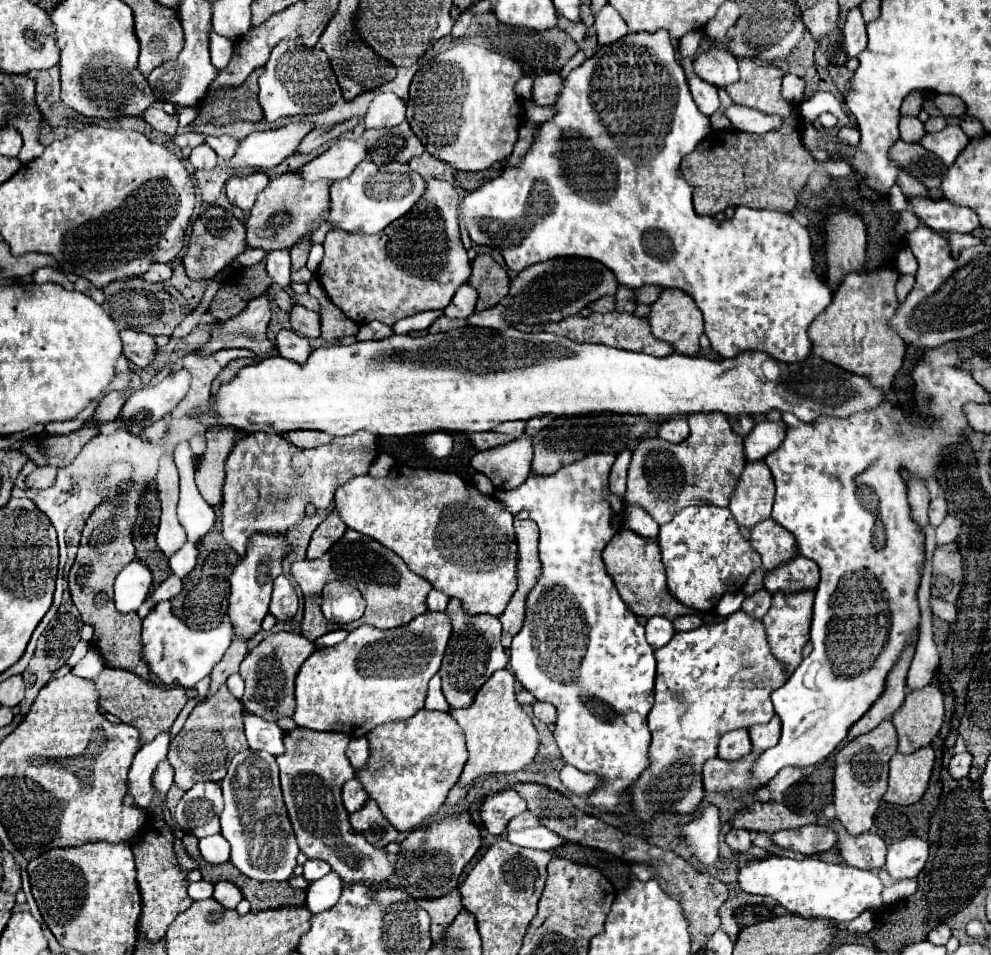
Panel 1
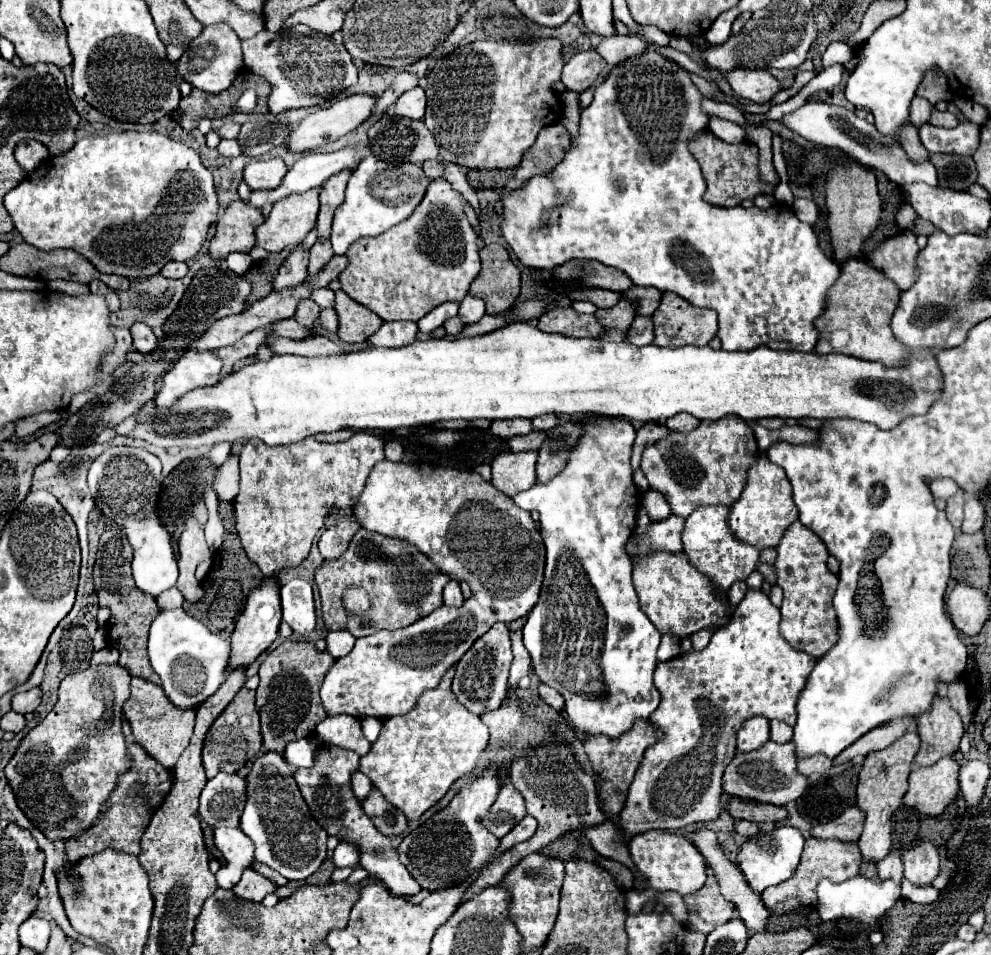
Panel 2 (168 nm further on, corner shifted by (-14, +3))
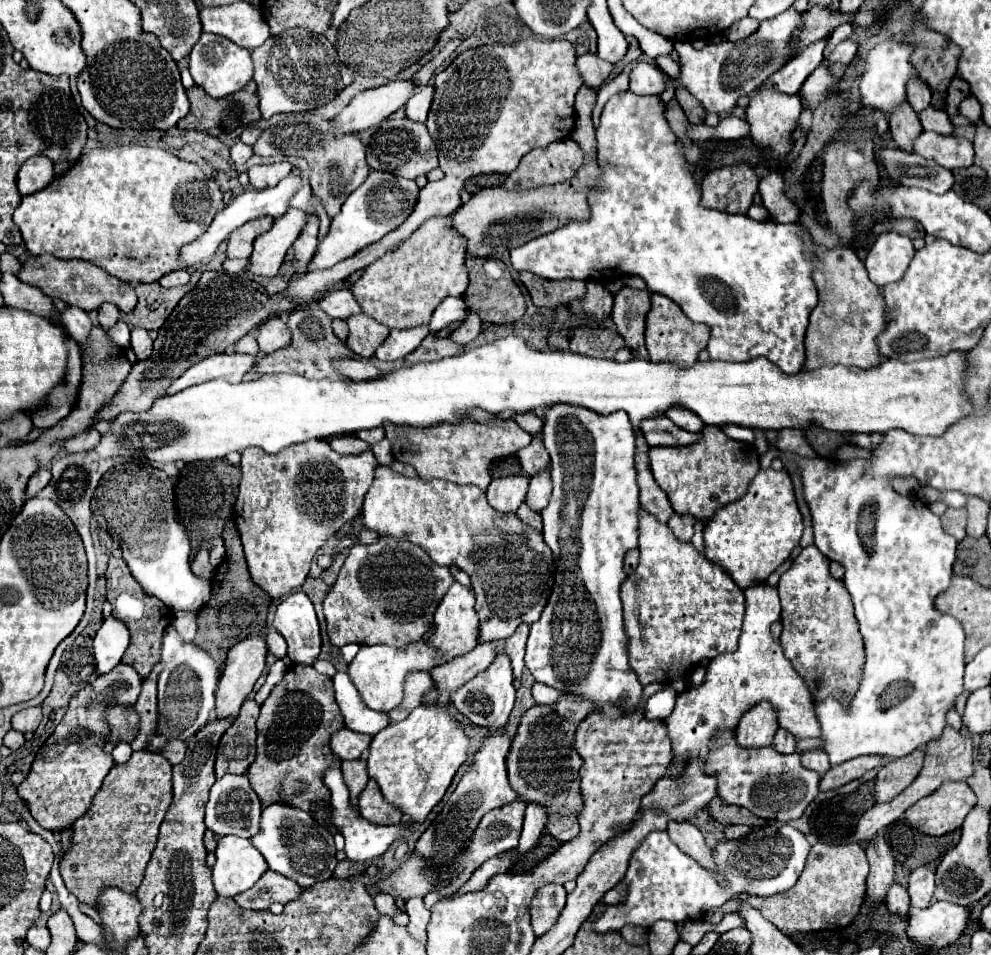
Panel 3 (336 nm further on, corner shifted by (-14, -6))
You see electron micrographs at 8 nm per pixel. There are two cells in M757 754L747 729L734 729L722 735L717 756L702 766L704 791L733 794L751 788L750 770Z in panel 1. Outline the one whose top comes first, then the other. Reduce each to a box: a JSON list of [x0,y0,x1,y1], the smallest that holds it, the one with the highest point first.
[[717,729,753,761],[702,752,757,794]]

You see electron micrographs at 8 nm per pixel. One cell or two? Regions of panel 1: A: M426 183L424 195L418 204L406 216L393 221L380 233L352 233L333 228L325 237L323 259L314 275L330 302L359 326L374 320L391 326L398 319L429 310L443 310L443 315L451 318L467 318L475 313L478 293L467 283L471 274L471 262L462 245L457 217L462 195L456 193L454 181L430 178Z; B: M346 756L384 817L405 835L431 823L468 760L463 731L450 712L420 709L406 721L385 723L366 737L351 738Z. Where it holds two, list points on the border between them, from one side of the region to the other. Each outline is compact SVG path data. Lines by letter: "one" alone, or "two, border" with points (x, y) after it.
A: two, border (466, 282), (455, 291), (443, 310)
B: two, border (366, 737), (369, 757), (356, 772)

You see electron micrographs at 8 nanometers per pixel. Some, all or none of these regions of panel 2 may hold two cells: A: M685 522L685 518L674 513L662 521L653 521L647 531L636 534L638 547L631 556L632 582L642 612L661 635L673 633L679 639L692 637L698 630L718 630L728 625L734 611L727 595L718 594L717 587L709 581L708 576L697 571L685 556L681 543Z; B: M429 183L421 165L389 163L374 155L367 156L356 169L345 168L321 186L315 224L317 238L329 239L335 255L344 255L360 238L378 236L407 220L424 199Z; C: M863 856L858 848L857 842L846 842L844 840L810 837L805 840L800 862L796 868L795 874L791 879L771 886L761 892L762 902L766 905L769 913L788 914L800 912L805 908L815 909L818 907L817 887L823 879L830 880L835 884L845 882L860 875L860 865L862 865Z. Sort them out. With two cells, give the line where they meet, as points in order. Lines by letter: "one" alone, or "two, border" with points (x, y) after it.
A: two, border (682, 552), (654, 550), (633, 559)
B: two, border (352, 170), (344, 188), (344, 199), (333, 213), (329, 238)
C: one

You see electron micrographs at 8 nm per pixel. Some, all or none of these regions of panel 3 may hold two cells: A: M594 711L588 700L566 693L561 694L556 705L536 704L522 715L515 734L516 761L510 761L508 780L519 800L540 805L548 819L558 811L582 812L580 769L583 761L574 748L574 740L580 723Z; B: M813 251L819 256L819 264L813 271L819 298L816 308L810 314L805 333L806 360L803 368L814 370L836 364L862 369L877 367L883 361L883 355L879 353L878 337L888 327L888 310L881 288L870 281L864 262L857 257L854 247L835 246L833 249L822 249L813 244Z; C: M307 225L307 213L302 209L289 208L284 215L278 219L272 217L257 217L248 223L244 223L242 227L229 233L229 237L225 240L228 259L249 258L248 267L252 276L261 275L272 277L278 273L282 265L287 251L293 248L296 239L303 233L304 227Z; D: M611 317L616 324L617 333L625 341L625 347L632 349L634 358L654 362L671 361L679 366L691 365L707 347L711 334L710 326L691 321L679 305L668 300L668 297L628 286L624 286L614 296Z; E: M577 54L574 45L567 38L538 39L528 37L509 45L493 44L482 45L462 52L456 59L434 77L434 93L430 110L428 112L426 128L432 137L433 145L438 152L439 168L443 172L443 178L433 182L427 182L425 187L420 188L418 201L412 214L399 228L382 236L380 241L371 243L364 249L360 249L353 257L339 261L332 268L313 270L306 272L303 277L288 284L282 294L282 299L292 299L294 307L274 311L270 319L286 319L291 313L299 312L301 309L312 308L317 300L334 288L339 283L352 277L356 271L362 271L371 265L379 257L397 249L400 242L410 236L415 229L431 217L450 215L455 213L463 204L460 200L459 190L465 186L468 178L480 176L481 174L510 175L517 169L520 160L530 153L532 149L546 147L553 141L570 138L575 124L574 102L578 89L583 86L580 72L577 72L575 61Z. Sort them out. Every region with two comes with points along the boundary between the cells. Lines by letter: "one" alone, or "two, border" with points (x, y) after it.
A: one
B: one
C: two, border (275, 220), (268, 230), (262, 232), (252, 242), (252, 252), (249, 257)
D: two, border (651, 294), (649, 309), (645, 315), (644, 331), (644, 346), (649, 359)
E: one

